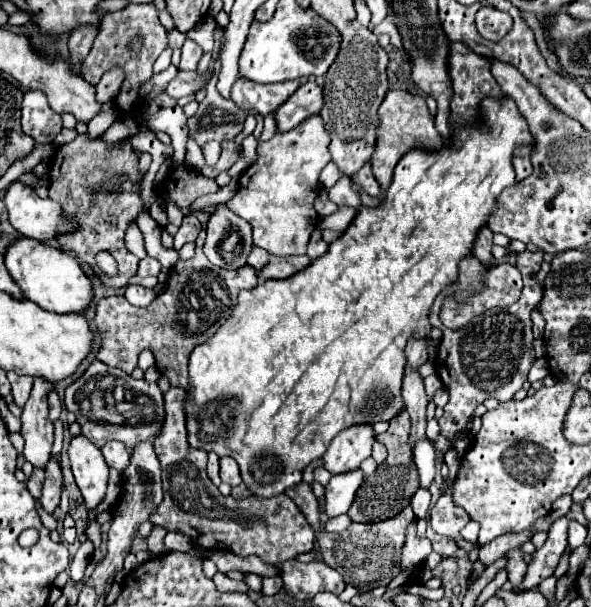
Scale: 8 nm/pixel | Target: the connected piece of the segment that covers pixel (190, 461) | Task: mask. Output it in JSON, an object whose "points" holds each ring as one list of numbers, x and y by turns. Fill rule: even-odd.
{"points":[[170,387,170,391,164,393,164,399,166,423,162,427,162,435,154,441,154,449,162,465,164,501,152,515,152,523,166,527,168,531,186,533,194,541,200,541,202,535,208,535,210,549,226,549,240,555,258,555,278,571,282,569,284,561,296,559,302,553,310,553,314,549,314,531,286,495,272,499,248,497,236,501,234,497,224,497,218,487,212,485,206,475,208,453,204,449,194,449,188,443,184,413,186,391,182,391,180,387],[198,513,210,513,210,517]]}

